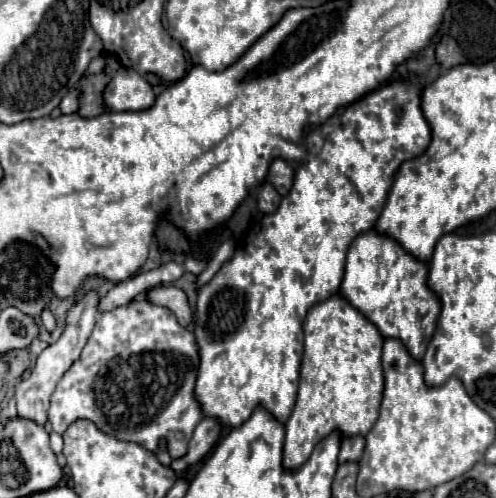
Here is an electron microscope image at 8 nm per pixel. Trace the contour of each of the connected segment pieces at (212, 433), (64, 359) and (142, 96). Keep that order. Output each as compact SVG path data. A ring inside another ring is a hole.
M208 417L202 419L198 423L192 439L190 439L188 453L182 459L174 459L172 465L170 465L170 469L180 475L186 467L196 465L214 447L218 435L220 435L220 423L216 419L208 419Z
M88 293L80 303L74 303L74 307L68 311L68 321L66 321L66 329L64 329L62 337L40 353L30 377L16 385L16 405L18 405L20 419L30 419L38 425L44 425L48 421L50 397L52 397L58 381L62 379L62 375L72 367L74 361L78 361L80 351L84 349L84 345L94 329L94 323L96 323L96 305L98 305L96 293Z
M118 69L104 89L106 111L142 111L154 99L152 87L134 69Z

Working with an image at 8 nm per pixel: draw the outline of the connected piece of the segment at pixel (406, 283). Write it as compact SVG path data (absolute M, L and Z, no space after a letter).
M370 229L358 235L348 251L346 273L340 285L340 297L346 299L354 309L358 309L370 323L376 325L382 337L398 337L412 359L420 361L426 351L426 341L430 341L436 319L440 313L438 297L426 287L428 263L420 263L388 237L378 235Z

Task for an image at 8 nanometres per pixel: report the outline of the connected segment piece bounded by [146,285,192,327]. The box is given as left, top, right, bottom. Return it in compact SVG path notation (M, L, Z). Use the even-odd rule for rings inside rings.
M174 285L172 287L154 287L148 291L146 299L154 305L168 307L176 315L176 319L182 327L186 327L192 321L192 309L188 305L188 299L186 299L184 291L180 291Z

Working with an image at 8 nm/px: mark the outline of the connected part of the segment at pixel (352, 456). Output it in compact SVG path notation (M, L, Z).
M346 437L340 445L340 455L338 455L338 463L356 463L362 457L364 451L364 437Z

